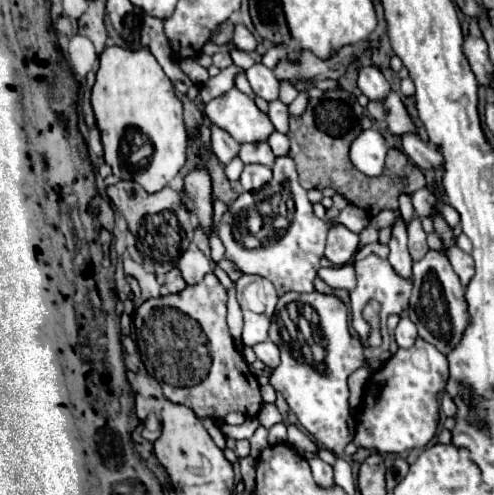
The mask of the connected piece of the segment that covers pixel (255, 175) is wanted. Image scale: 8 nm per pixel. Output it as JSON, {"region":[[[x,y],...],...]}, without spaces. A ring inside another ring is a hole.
{"region":[[[245,165],[241,173],[241,185],[245,191],[261,189],[271,181],[271,169],[265,165]]]}

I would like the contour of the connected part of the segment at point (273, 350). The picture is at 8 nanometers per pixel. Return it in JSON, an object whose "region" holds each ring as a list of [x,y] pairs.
{"region":[[[265,341],[265,343],[259,343],[253,347],[257,359],[261,359],[269,369],[275,369],[277,363],[279,363],[279,349],[273,341]]]}

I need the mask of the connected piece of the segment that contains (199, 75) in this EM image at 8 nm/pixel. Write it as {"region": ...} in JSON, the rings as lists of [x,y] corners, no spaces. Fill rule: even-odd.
{"region":[[[183,59],[183,61],[179,63],[179,67],[181,67],[181,71],[183,71],[193,83],[205,83],[205,81],[209,79],[207,69],[203,69],[203,67],[197,63],[197,59]]]}

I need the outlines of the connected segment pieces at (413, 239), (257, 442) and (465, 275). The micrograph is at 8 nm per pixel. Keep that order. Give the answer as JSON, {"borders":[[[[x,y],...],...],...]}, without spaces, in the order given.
{"borders":[[[[415,215],[415,217],[413,217],[413,221],[409,223],[407,231],[409,231],[409,253],[411,253],[413,261],[423,259],[423,257],[425,257],[425,253],[429,251],[429,247],[427,247],[425,231],[423,231],[423,227],[421,227],[421,223],[419,223],[419,217],[417,217],[417,215]]],[[[260,425],[255,431],[254,435],[249,439],[250,454],[253,458],[258,458],[261,451],[265,449],[268,444],[268,429]]],[[[455,245],[455,247],[451,247],[451,249],[447,251],[447,255],[449,255],[449,261],[451,261],[451,265],[453,265],[453,271],[455,271],[455,273],[457,273],[457,277],[461,279],[461,285],[463,285],[463,287],[467,287],[469,279],[471,279],[471,277],[473,277],[473,273],[475,273],[473,257],[471,257],[469,253],[461,251],[457,245]]]]}

